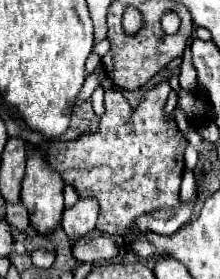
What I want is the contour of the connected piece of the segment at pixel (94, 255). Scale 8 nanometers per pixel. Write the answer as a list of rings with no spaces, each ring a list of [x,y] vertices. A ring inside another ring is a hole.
[[[106,235],[82,237],[70,245],[70,251],[72,251],[74,259],[78,259],[80,263],[84,263],[84,261],[98,263],[98,261],[106,261],[106,259],[112,259],[118,255],[118,247]]]

